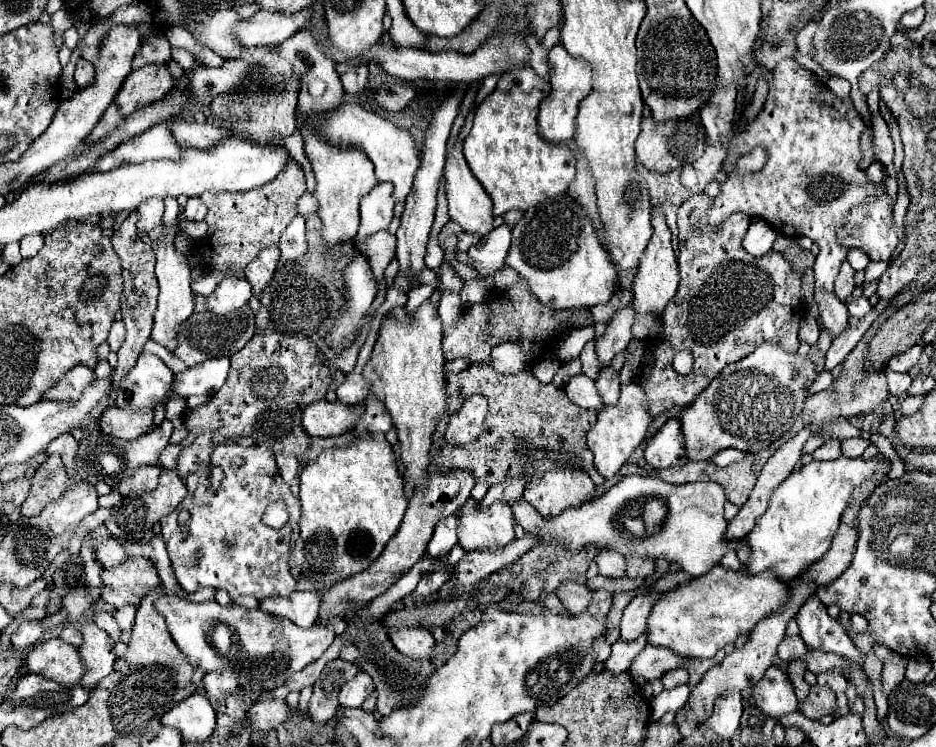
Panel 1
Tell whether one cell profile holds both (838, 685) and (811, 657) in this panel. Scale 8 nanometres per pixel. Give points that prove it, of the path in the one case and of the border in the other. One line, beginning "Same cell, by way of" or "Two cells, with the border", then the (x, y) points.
Two cells, with the border (818, 676), (820, 673), (829, 670), (836, 670), (839, 671), (839, 674), (848, 675)

